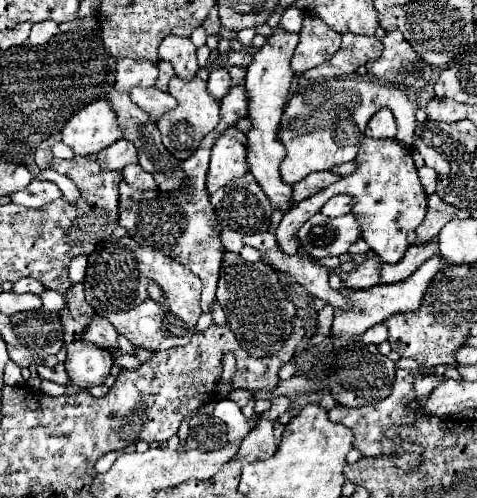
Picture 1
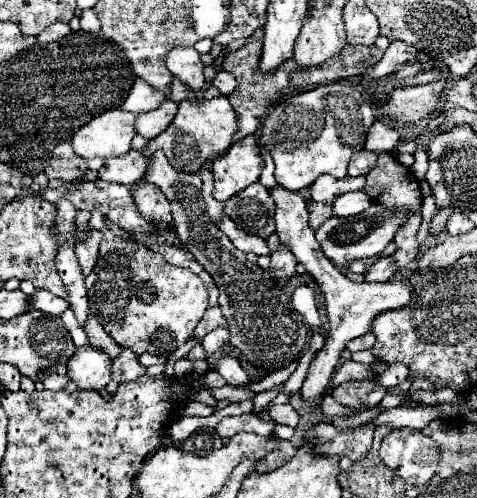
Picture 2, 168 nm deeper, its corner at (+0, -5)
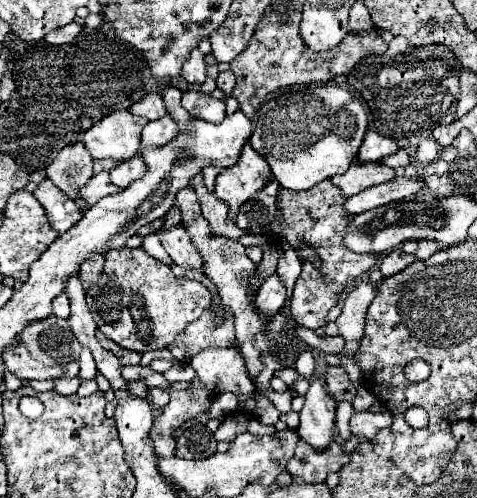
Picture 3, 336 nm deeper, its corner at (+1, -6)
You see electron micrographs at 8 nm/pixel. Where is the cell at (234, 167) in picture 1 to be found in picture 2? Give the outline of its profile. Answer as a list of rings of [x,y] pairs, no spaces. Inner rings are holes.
[[[247,135],[245,139],[239,139],[235,145],[229,147],[227,153],[223,153],[219,159],[213,159],[213,197],[217,201],[225,201],[231,195],[243,191],[259,179],[261,169],[263,159],[257,149],[257,137]]]

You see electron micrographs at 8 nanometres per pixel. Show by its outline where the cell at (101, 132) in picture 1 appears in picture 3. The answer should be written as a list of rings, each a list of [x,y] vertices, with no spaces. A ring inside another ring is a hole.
[[[116,110],[84,134],[84,144],[94,158],[128,160],[138,154],[140,134],[148,120],[128,110]]]

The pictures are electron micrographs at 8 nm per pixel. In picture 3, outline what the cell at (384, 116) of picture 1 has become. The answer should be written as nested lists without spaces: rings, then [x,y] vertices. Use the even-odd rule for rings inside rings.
[[[368,132],[364,136],[364,142],[362,142],[356,158],[360,162],[380,162],[386,156],[396,154],[396,150],[398,150],[398,146],[396,146],[394,140],[384,138],[384,136],[376,134],[376,132]]]

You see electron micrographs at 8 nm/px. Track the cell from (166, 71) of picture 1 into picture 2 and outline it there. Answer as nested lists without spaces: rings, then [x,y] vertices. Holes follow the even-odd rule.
[[[173,77],[173,81],[171,81],[171,91],[169,91],[169,99],[173,99],[173,101],[183,101],[183,99],[191,99],[191,91],[177,79],[177,77]]]

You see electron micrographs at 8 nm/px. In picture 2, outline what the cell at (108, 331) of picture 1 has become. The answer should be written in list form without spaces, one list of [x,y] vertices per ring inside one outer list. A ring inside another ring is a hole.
[[[121,347],[121,355],[113,359],[113,369],[111,369],[111,379],[121,383],[121,381],[133,381],[145,373],[145,367],[139,365],[137,355],[133,351]]]

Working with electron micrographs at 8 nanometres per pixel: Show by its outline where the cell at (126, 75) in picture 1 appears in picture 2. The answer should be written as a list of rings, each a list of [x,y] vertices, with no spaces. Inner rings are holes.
[[[137,77],[133,83],[133,89],[125,97],[121,109],[131,111],[131,113],[143,113],[143,111],[157,109],[163,99],[165,99],[163,93],[157,93],[157,89],[153,89],[147,81]]]

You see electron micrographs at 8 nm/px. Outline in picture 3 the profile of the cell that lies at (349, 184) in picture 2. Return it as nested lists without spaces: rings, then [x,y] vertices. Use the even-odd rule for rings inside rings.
[[[352,162],[352,166],[348,168],[346,174],[332,178],[332,184],[336,184],[344,192],[344,196],[346,194],[354,196],[370,186],[390,182],[394,176],[396,176],[396,172],[380,162],[366,162],[366,164]]]

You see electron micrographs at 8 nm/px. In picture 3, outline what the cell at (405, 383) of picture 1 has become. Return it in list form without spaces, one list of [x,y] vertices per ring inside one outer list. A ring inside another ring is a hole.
[[[300,440],[296,446],[296,456],[288,462],[286,470],[294,478],[300,476],[304,482],[326,482],[330,472],[338,472],[348,462],[350,456],[344,454],[338,444],[332,444],[324,452],[316,452],[304,440]]]

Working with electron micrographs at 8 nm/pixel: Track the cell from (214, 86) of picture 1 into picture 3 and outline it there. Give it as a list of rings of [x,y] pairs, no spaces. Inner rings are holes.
[[[232,70],[220,72],[218,78],[216,78],[216,84],[218,84],[218,88],[220,88],[226,96],[230,96],[232,90],[234,90],[234,84],[236,84],[236,76],[232,74]]]

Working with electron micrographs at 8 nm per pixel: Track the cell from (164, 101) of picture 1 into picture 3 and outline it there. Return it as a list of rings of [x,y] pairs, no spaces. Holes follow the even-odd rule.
[[[166,114],[160,120],[148,122],[142,130],[142,146],[164,146],[172,140],[172,136],[178,134],[176,122]]]

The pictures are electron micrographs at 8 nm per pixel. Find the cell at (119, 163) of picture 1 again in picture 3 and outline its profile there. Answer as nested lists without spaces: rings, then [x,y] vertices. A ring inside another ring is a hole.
[[[134,156],[126,162],[122,162],[120,166],[116,166],[112,172],[110,172],[110,180],[118,186],[118,188],[128,188],[130,182],[142,178],[146,174],[146,164],[140,156]]]

